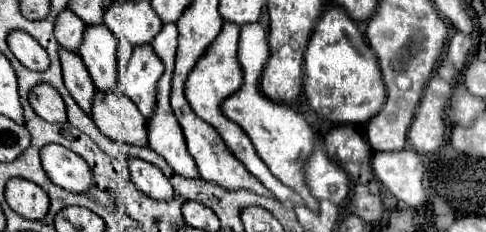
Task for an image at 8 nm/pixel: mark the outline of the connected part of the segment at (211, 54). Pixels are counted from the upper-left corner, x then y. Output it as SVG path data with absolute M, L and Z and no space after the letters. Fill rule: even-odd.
M222 26L218 38L212 42L212 46L206 50L206 54L198 60L196 68L190 72L188 80L186 80L186 98L192 106L192 110L196 112L196 116L200 116L202 120L206 120L208 124L214 124L214 128L220 132L220 136L224 138L224 142L230 144L232 152L236 154L236 158L248 166L248 170L280 200L280 202L290 202L290 204L304 204L302 198L298 198L298 194L294 194L294 190L288 190L286 186L282 186L272 174L270 170L266 170L266 166L262 166L262 160L258 158L258 154L254 154L254 148L250 146L250 140L246 138L246 134L242 134L242 128L234 126L230 120L224 118L222 114L222 102L238 92L242 88L242 68L238 66L238 26Z

